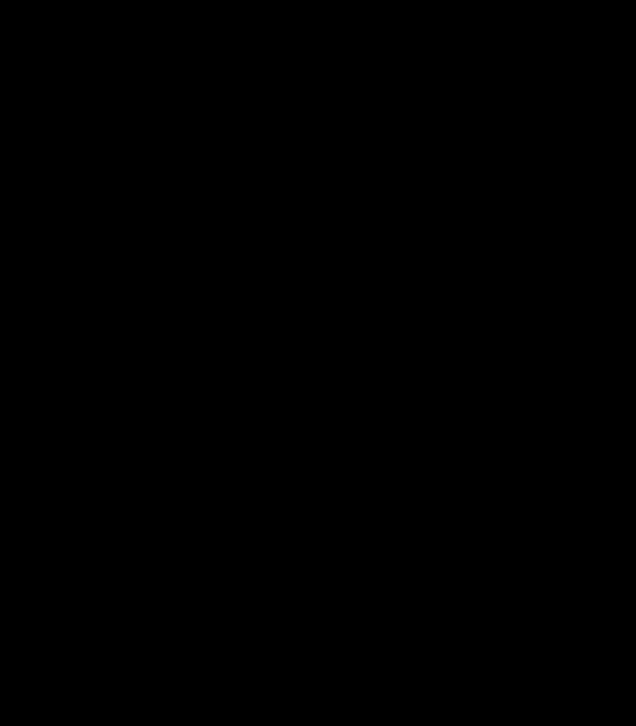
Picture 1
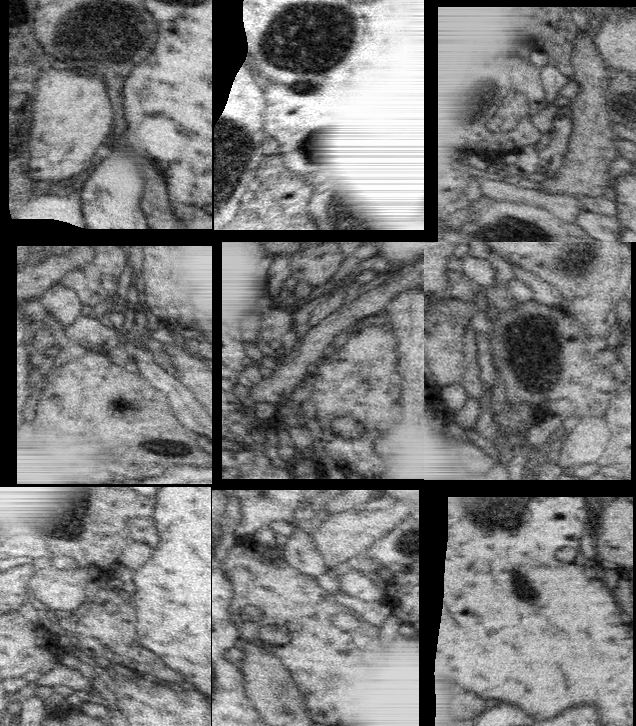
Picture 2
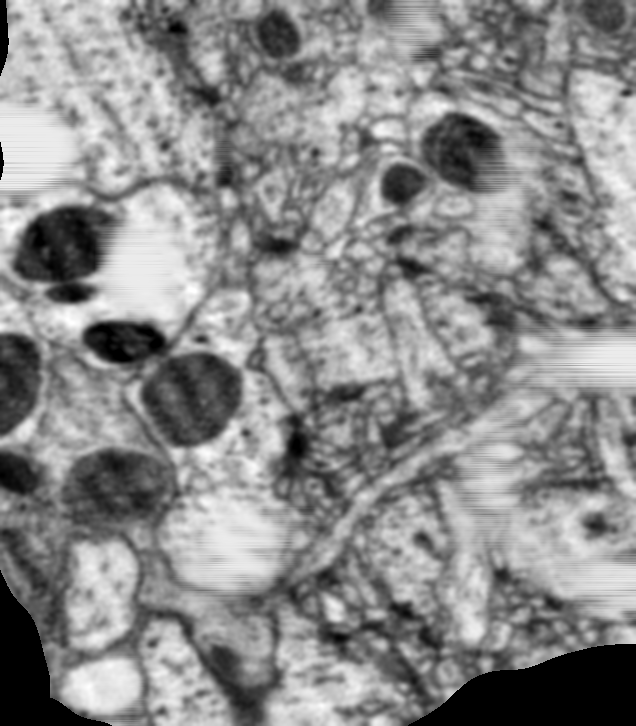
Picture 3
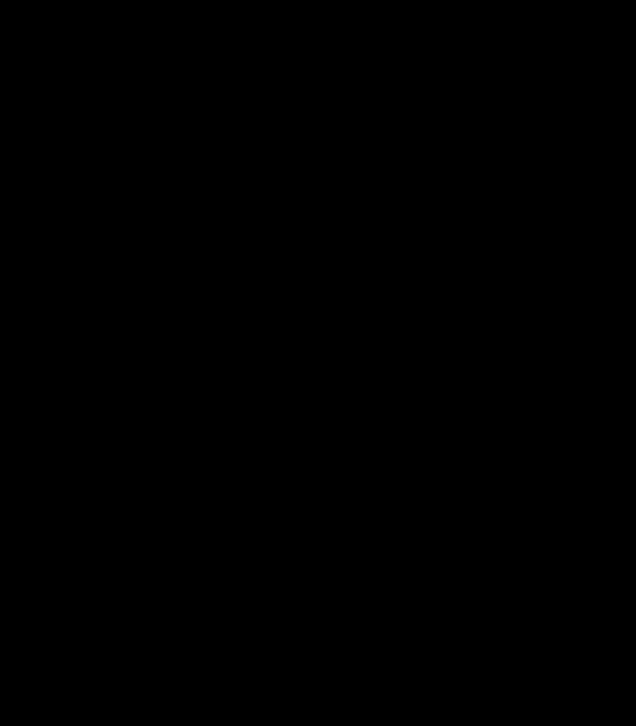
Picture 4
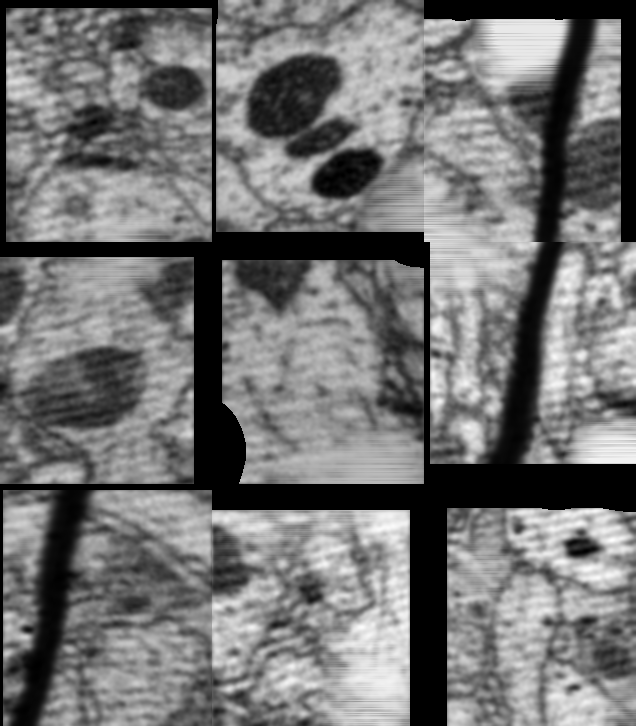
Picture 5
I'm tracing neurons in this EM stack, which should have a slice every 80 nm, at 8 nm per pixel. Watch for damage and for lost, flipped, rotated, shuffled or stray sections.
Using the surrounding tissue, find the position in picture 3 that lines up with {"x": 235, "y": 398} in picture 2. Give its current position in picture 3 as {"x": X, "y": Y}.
{"x": 290, "y": 568}

